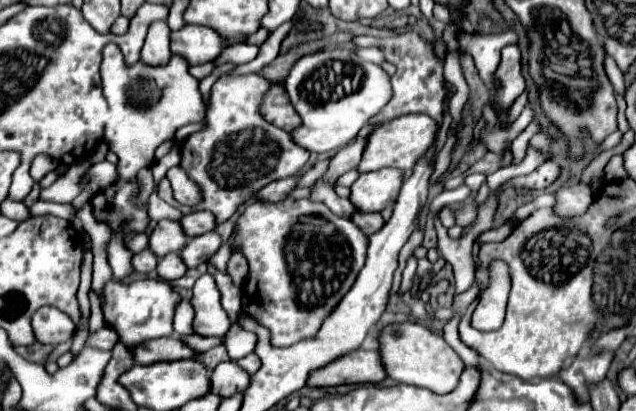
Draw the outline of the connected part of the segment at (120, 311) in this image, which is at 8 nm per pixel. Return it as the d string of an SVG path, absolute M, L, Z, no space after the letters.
M146 278L146 280L136 280L130 284L112 280L112 282L108 282L108 286L104 286L102 312L104 312L106 324L112 326L120 334L120 340L126 346L134 348L142 342L174 334L172 318L174 318L174 310L180 300L182 300L180 294L166 280Z

